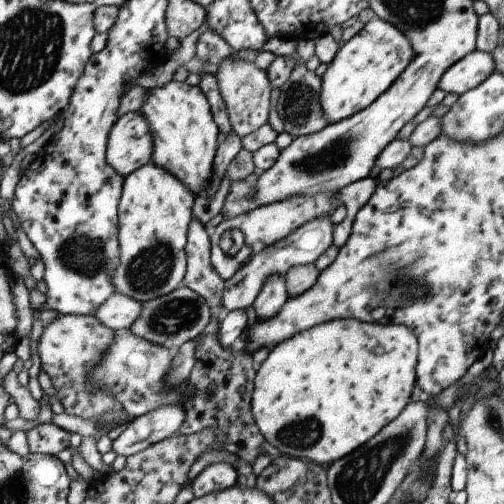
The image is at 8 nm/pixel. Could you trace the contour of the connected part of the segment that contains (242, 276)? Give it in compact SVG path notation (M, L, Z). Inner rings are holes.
M327 217L313 219L296 228L285 238L270 244L262 251L254 254L247 264L240 267L230 279L223 281L222 306L228 312L235 309L244 310L247 306L252 306L254 298L257 296L263 281L273 273L283 275L297 265L308 265L314 263L315 259L326 250L331 244L331 233L333 224Z

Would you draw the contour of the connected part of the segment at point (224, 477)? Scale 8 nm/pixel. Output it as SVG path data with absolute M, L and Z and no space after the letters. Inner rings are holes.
M215 463L206 466L191 482L190 487L195 498L222 491L236 485L235 469L227 463Z

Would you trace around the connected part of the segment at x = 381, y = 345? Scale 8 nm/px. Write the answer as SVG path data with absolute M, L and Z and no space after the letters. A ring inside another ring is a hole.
M335 319L298 332L269 348L254 374L249 399L254 423L264 440L281 455L326 467L366 443L403 410L416 383L417 353L416 336L403 325Z

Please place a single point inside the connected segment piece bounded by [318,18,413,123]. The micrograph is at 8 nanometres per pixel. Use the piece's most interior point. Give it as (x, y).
(365, 66)

